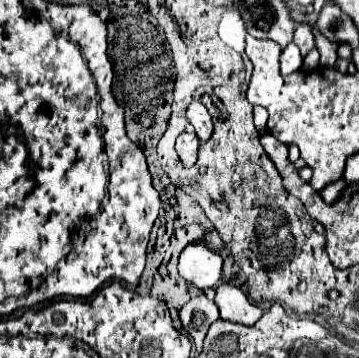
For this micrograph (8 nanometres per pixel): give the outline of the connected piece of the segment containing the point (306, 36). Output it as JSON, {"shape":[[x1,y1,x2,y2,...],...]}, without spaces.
{"shape":[[299,25,299,27,297,27,297,31,295,31,295,39,293,39,293,41,295,41,297,47,301,49,301,55,303,55,303,57,315,47,313,33,311,33,311,29,309,29,307,25]]}

